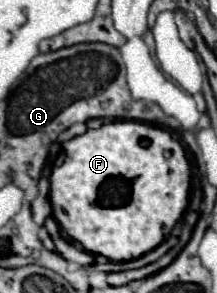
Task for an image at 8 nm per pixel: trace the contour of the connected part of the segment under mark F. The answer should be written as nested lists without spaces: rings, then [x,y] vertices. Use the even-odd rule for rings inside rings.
[[[113,121],[65,141],[63,149],[67,157],[63,165],[51,173],[49,201],[59,225],[69,237],[79,241],[85,251],[111,261],[137,259],[155,249],[183,215],[189,201],[191,165],[183,145],[163,127],[141,121]]]

